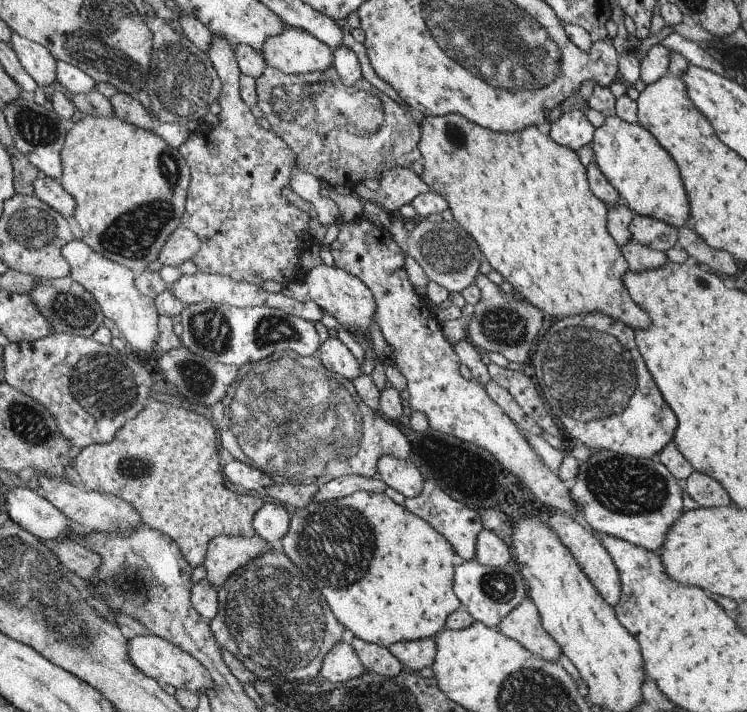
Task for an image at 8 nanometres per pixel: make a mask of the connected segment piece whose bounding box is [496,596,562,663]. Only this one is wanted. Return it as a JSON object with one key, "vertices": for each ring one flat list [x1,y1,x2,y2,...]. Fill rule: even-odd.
{"vertices":[[526,596,496,626,500,633,517,640,533,655,558,663,562,654,558,643,544,630,539,610,533,600]]}

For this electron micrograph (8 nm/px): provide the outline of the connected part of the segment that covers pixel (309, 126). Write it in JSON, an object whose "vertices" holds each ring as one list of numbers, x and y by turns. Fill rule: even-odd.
{"vertices":[[334,65,323,71,293,75,269,67,255,79,257,104,268,120,270,128,295,152,296,168,313,174,330,187,348,186,371,178,380,180,382,172,397,166,409,167,414,161,421,162,418,148,421,130,410,109,402,107,390,97,384,96,364,78,347,87,337,75],[342,138,350,138,350,144,342,144]]}

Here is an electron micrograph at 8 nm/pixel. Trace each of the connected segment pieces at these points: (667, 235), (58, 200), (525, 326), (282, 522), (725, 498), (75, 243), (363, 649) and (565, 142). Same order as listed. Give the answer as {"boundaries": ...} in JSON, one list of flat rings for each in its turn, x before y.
{"boundaries":[[[635,214,629,226,632,240,665,253,676,244,679,229,654,217]],[[40,174,34,182,33,194,65,217,72,216,76,212,77,201,69,192,66,192,58,179]],[[482,273,476,275,474,284,481,290,481,297,469,322,468,340,481,352,500,352,509,362,524,364,546,314,517,294,504,293]],[[264,503,253,518,255,534,267,540,269,544,274,540,280,540,289,531,291,516,288,513,280,503]],[[693,471,685,482,688,493,700,507,728,506,731,503,728,491,715,478,703,472]],[[74,239,64,246,63,256,70,264,69,276,81,284,97,300,106,318,114,320,115,325,127,341,140,352,150,352,157,344,159,333,159,314,155,299,144,296,135,285,136,274,130,267,122,266,102,256,82,239]],[[358,637,353,638,351,645,366,671,392,678,404,670,402,662,386,647,366,642]],[[582,110,562,114,551,124,549,135,554,142,576,152,582,146,591,144,596,128,588,121]]]}

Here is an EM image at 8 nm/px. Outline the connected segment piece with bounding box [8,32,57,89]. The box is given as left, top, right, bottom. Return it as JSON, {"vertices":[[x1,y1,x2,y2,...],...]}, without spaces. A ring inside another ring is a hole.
{"vertices":[[13,32,8,43,14,49,24,70,35,80,35,84,51,89,52,83,57,80,57,59,52,53,42,44,28,40,17,32]]}

